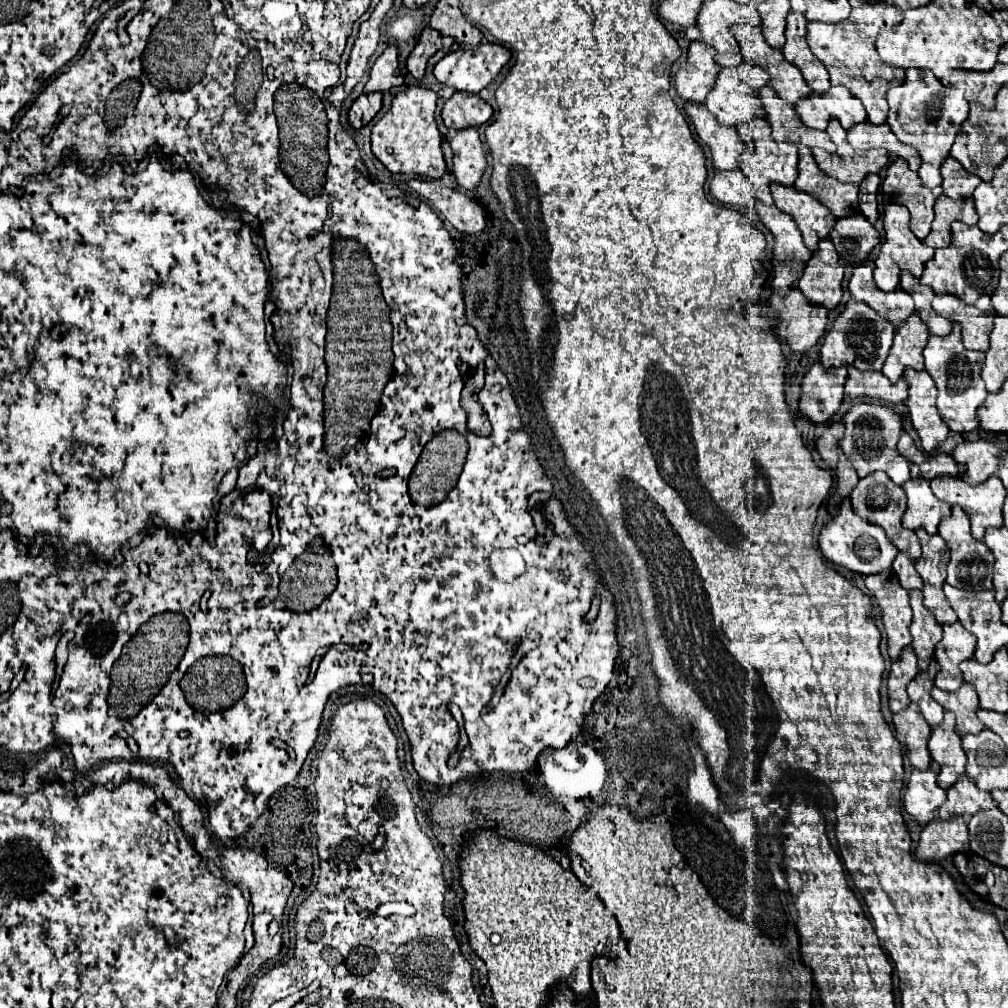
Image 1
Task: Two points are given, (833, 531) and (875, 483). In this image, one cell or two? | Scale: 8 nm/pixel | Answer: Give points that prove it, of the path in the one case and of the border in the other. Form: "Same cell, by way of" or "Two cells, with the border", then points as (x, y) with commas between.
Two cells, with the border (849, 497), (854, 512), (860, 518), (870, 522), (870, 524), (876, 524), (876, 526), (882, 528), (890, 542), (899, 552)

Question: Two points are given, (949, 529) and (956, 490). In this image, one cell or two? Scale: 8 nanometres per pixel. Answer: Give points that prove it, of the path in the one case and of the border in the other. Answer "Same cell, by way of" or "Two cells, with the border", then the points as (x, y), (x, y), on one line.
Two cells, with the border (952, 506), (958, 505), (962, 507), (962, 510), (966, 512), (967, 517), (970, 519), (971, 533), (973, 534), (973, 537), (976, 540), (983, 541)

